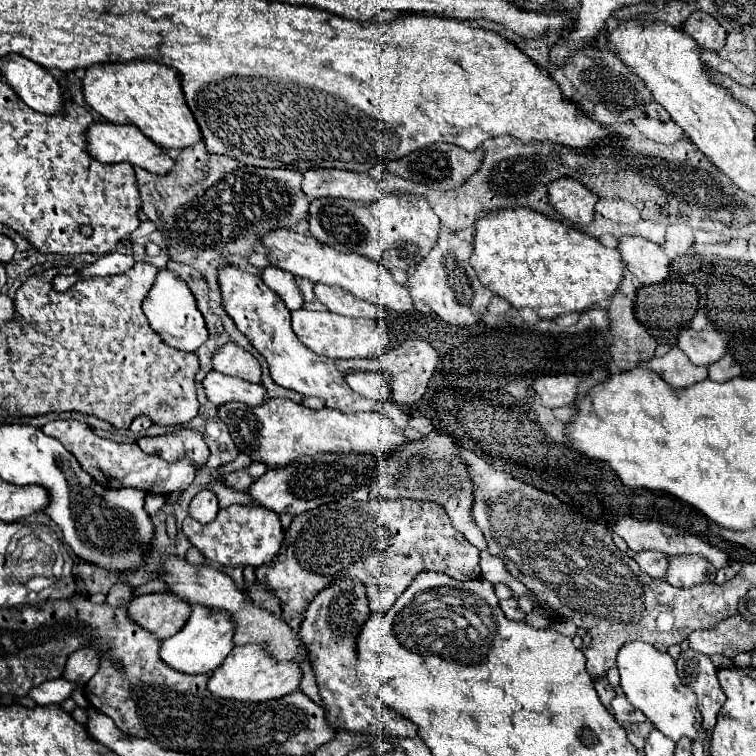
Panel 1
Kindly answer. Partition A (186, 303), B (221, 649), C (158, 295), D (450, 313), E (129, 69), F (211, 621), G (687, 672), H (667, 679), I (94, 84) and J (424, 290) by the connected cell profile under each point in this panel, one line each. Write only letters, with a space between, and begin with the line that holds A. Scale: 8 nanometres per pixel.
A C
B F
D J
E I
G
H

